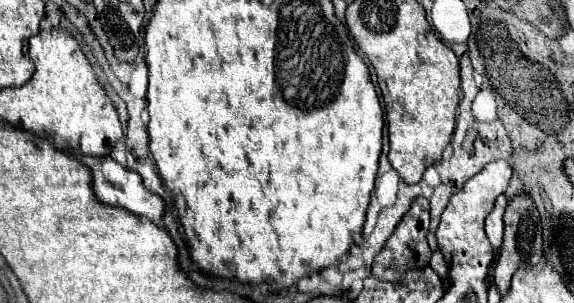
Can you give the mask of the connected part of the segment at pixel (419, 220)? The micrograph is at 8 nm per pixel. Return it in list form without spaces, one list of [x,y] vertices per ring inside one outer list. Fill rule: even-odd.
[[[416,197],[412,201],[412,207],[408,209],[408,213],[402,217],[402,221],[398,223],[398,227],[394,229],[392,237],[386,241],[386,245],[382,247],[382,251],[374,259],[372,273],[376,277],[380,277],[380,279],[386,279],[386,281],[398,281],[402,277],[402,271],[406,271],[410,267],[428,265],[428,261],[430,261],[430,247],[428,247],[428,241],[426,241],[428,223],[430,223],[428,199]]]

